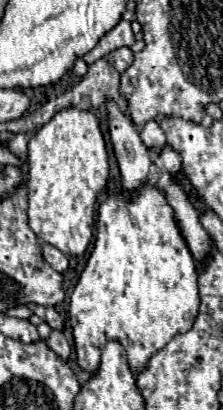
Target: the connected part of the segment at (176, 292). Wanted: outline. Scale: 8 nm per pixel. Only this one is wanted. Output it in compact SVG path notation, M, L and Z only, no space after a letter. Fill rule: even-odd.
M148 181L134 191L120 189L116 193L108 193L98 207L94 251L70 297L68 315L80 367L96 373L104 343L116 339L128 353L130 369L138 373L148 363L148 357L160 351L176 333L186 333L194 325L198 307L200 297L196 285L196 263L176 223L174 209L166 201L166 193Z

